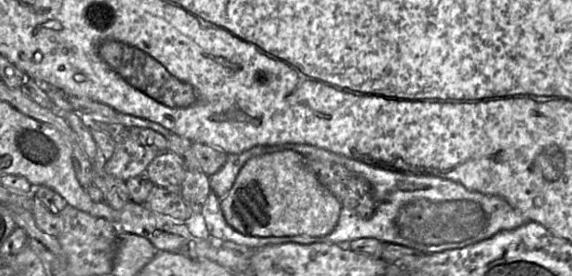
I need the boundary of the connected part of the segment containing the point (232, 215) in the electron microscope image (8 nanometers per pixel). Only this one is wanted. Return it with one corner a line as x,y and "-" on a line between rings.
293,150
252,157
240,170
228,195
220,200
226,222
239,233
254,237
328,235
335,229
342,207
319,180
312,163

